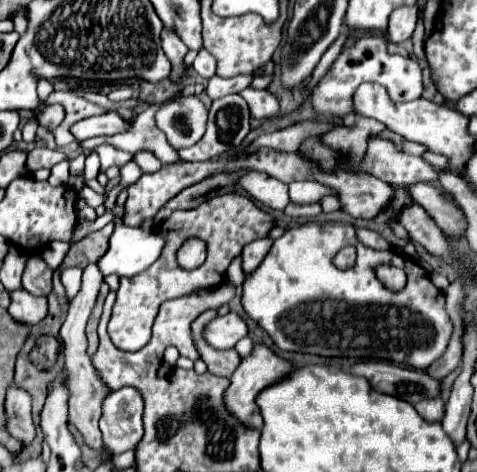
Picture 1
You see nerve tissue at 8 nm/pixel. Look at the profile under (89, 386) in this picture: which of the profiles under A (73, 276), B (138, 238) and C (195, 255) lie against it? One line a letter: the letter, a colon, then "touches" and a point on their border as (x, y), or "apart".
A: touches (80, 286)
B: touches (99, 270)
C: apart

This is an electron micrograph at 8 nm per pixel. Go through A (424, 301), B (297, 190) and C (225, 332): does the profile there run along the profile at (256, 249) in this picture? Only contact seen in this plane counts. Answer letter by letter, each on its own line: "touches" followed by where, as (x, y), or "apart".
A: touches (263, 259)
B: apart
C: apart

